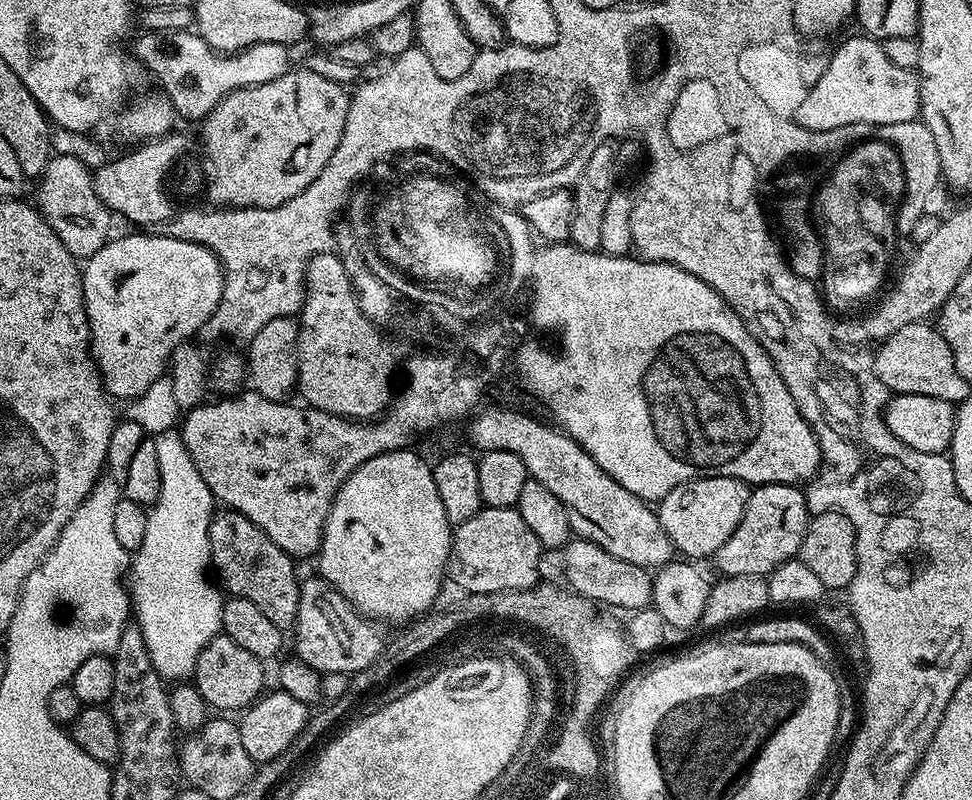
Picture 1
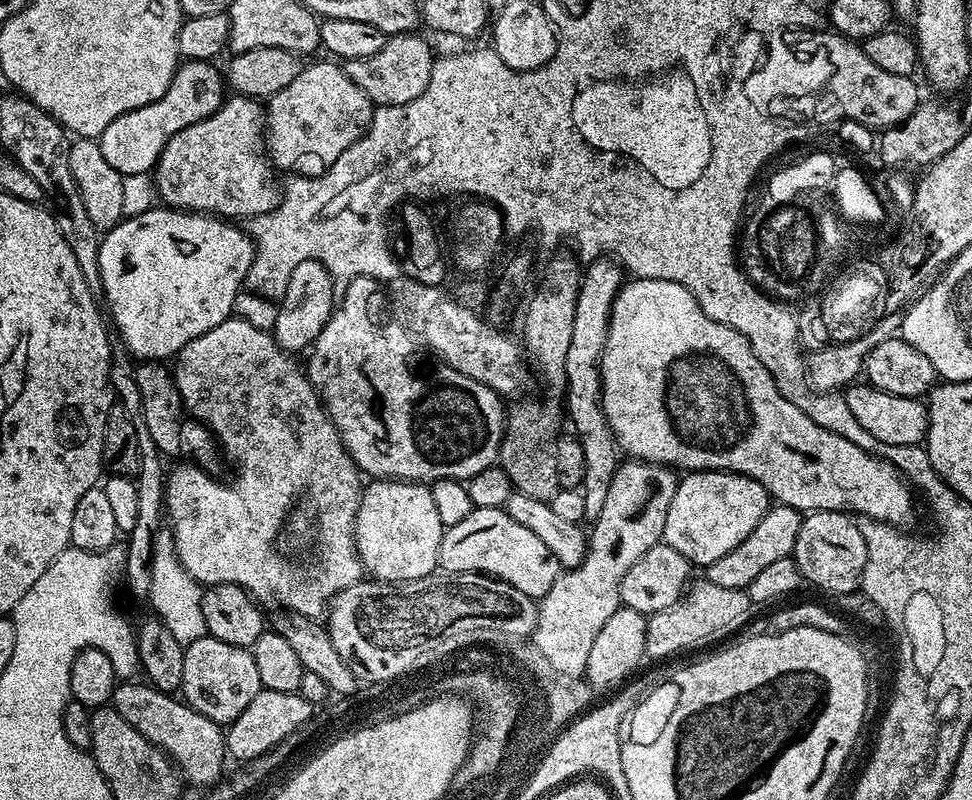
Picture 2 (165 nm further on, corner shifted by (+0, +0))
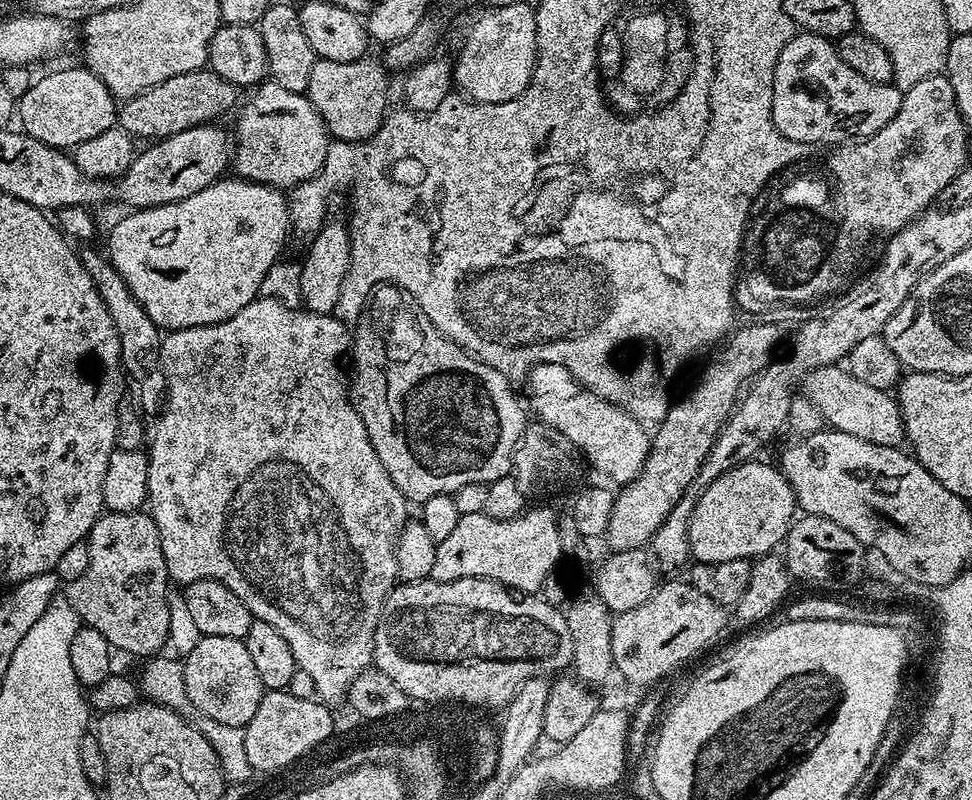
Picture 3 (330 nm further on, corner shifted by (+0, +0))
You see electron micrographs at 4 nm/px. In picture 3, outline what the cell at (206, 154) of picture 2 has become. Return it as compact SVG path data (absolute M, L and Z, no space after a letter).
M271 78L265 79L252 94L248 101L243 101L240 117L236 120L236 132L234 128L234 151L230 164L234 172L236 168L235 175L242 180L281 190L295 190L301 184L314 180L326 162L326 150L330 143L328 128L318 110L314 110L305 93L286 90L286 86Z

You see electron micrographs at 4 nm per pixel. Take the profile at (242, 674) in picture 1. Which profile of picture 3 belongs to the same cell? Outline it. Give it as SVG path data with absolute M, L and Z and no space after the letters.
M201 636L198 646L183 657L182 663L186 694L190 694L190 702L194 702L202 714L214 718L214 722L222 722L222 726L239 728L254 718L266 689L262 678L258 678L258 669L250 659L250 650L246 650L243 640Z

